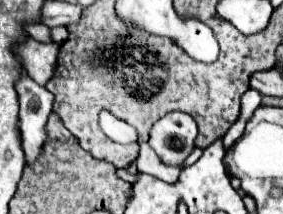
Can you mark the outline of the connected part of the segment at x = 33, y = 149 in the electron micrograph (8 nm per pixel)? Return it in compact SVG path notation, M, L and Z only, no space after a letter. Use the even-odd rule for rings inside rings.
M27 74L17 82L19 94L19 128L23 134L23 150L27 156L27 164L33 164L41 158L47 132L45 124L49 114L53 112L53 94L35 84Z

